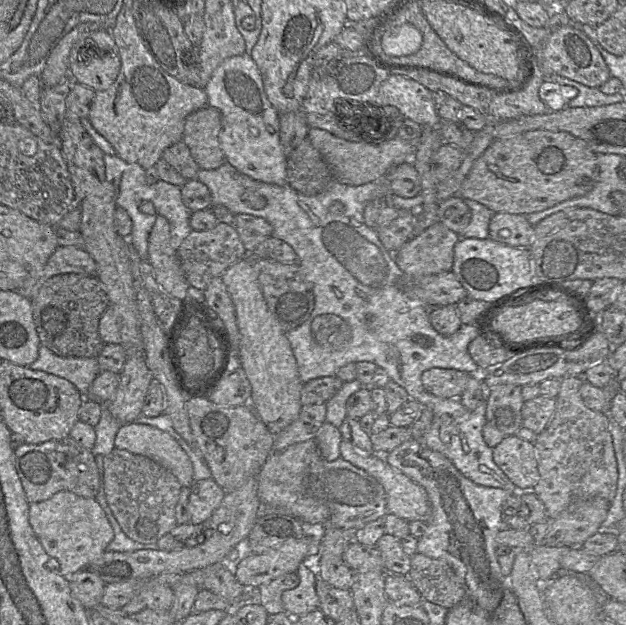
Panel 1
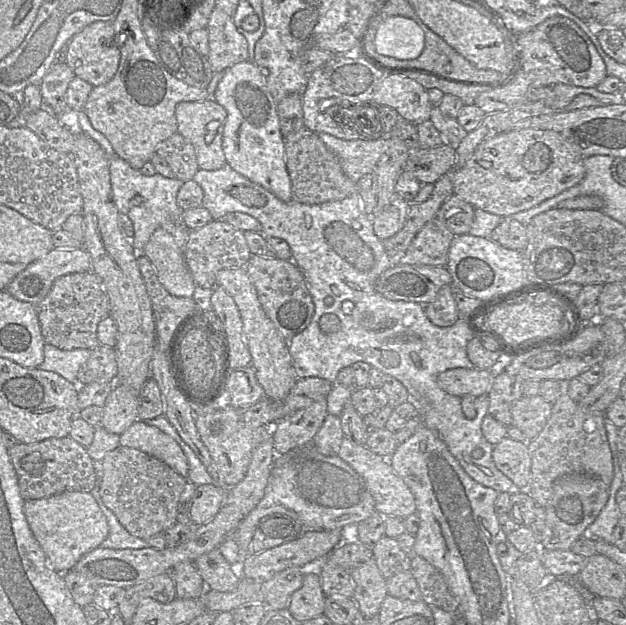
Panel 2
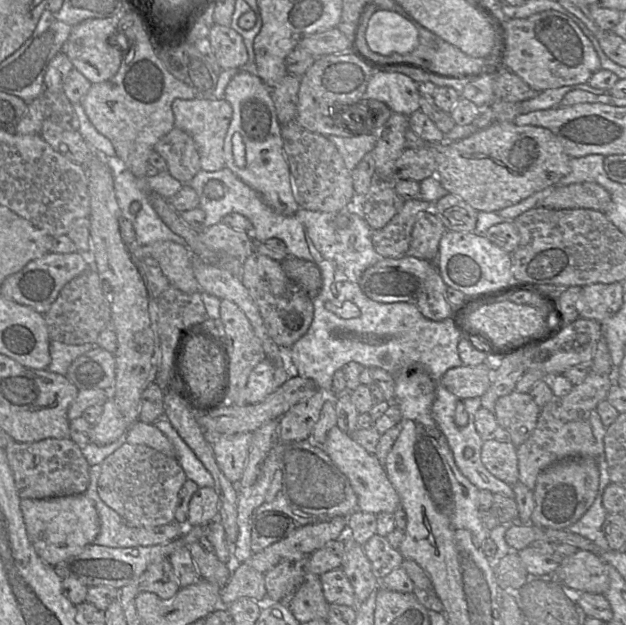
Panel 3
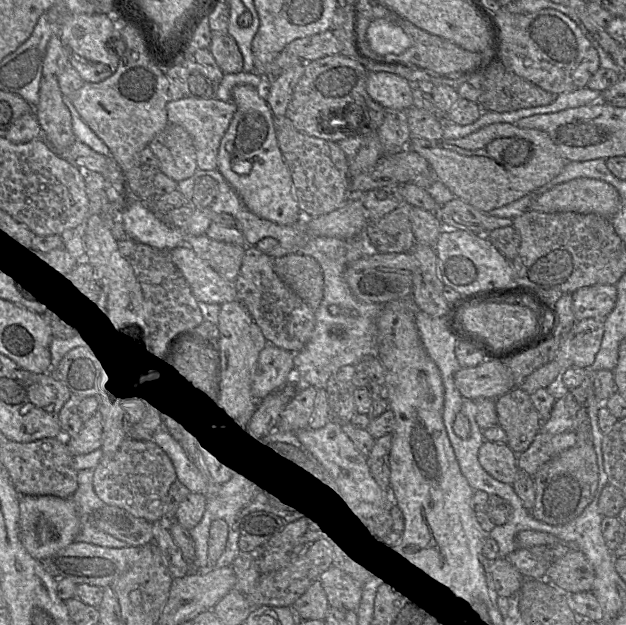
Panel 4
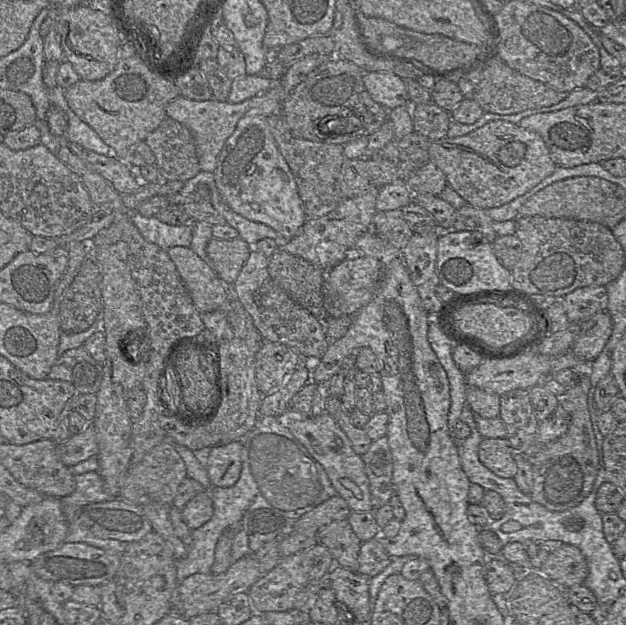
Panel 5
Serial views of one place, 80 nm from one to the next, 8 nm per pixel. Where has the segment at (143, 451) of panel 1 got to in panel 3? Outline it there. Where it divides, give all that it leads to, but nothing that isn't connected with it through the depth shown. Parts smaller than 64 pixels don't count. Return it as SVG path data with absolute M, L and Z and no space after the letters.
M137 420L126 431L125 442L134 445L145 445L166 456L176 458L173 444L154 424Z

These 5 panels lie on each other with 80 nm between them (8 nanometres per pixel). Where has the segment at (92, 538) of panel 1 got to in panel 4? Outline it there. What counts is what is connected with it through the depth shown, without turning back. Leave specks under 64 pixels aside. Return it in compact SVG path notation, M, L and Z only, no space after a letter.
M20 496L19 539L26 551L42 561L76 541L80 519L74 501L57 496Z

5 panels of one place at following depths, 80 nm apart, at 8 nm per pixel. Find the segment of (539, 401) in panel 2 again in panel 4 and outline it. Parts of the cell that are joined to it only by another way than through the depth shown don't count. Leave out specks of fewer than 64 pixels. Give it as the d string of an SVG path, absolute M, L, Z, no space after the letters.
M520 387L499 396L495 403L498 425L505 431L509 447L519 455L541 430L542 420L530 395Z

